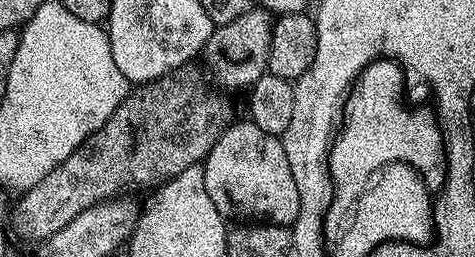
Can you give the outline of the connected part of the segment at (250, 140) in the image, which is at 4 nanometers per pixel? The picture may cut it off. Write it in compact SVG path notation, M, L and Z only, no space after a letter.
M250 120L232 121L201 165L209 200L217 204L217 212L221 212L224 219L239 224L288 228L297 220L301 199L297 197L297 183L293 181L293 172L289 169L289 159L285 157L280 135L265 132Z

